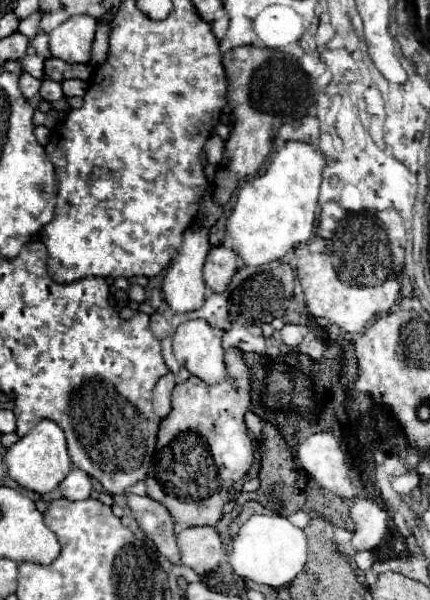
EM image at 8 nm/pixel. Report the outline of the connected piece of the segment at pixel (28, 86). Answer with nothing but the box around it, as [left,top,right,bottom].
[20,73,40,99]

